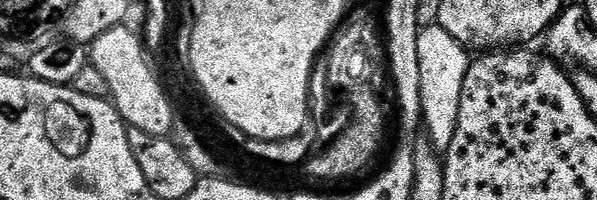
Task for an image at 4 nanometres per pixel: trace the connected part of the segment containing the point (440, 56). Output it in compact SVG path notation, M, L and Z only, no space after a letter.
M439 26L421 27L418 34L418 74L422 74L420 114L423 127L428 128L432 144L446 150L454 142L454 130L458 126L458 108L462 106L462 84L470 63L469 49L460 44Z

